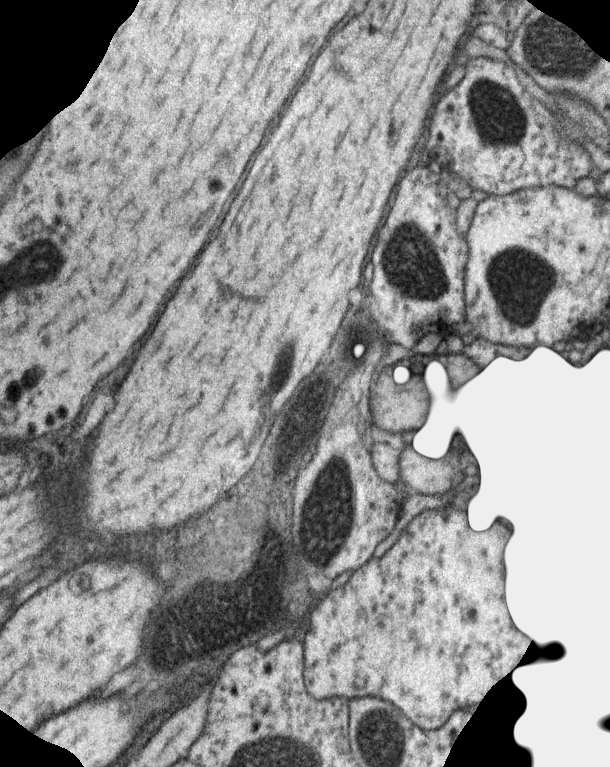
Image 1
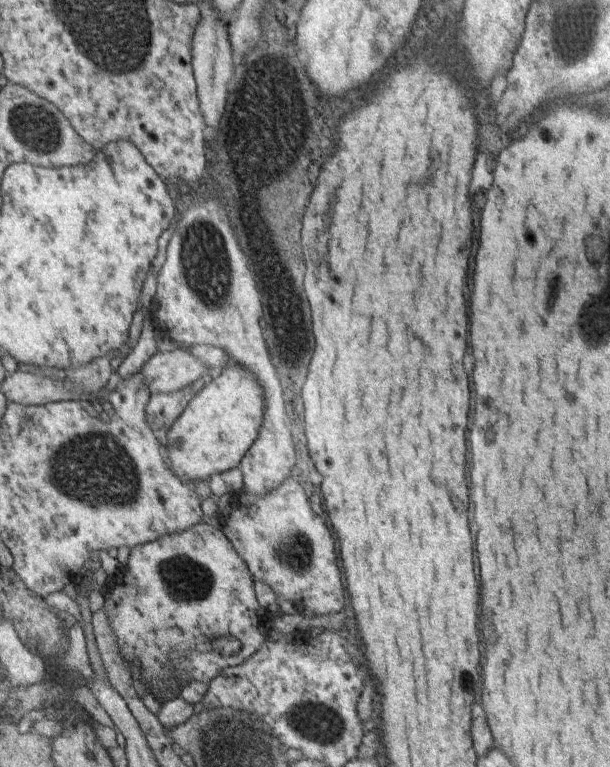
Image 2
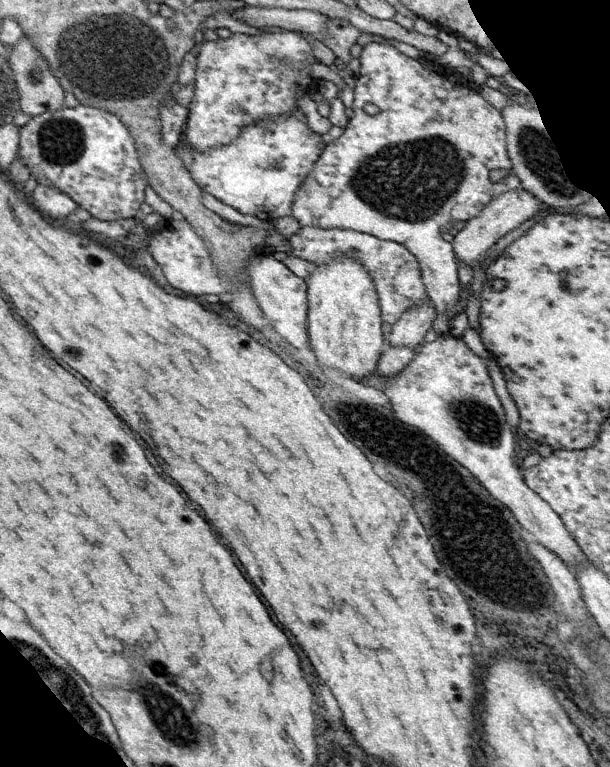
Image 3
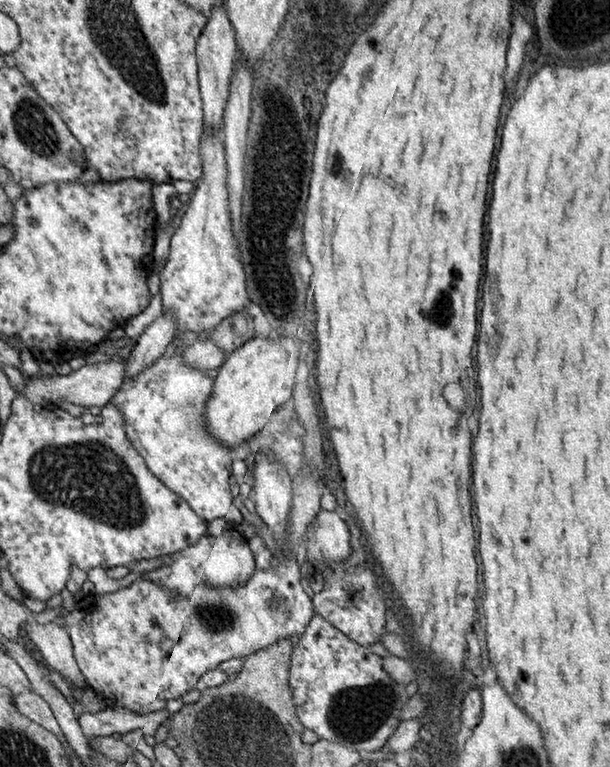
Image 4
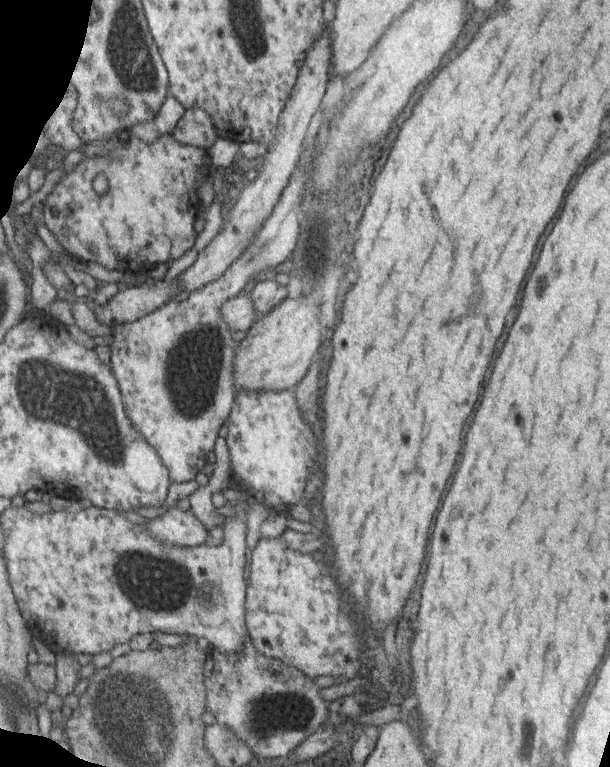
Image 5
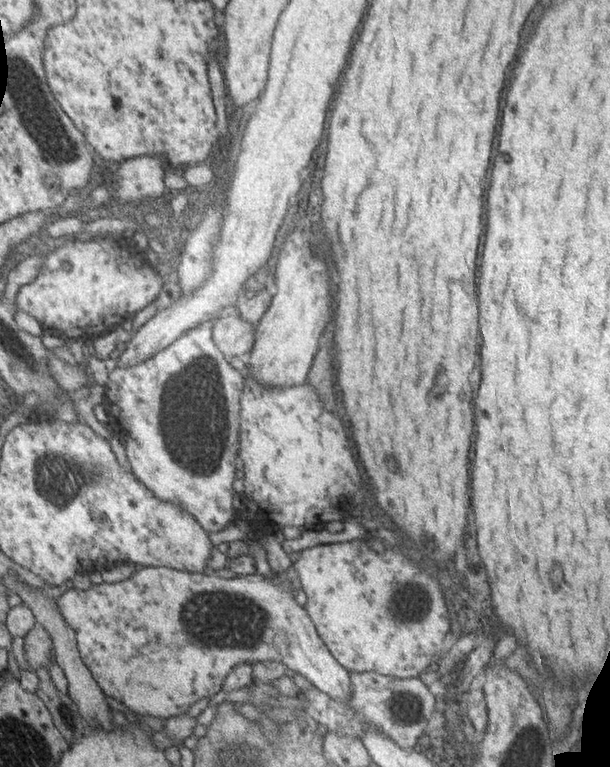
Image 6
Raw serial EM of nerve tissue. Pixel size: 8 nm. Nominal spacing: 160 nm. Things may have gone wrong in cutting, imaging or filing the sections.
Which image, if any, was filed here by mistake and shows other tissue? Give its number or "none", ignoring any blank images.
none

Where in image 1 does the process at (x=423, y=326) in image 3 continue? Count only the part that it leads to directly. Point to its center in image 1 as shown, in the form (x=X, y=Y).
(x=427, y=465)

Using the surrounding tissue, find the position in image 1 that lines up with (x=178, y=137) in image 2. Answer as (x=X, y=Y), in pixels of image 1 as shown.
(x=268, y=658)

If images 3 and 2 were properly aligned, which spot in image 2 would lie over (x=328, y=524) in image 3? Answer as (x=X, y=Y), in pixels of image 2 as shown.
(x=378, y=261)

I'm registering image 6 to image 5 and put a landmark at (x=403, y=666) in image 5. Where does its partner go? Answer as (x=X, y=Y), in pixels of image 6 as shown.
(x=484, y=636)

